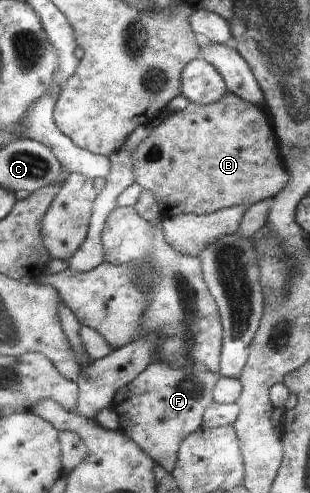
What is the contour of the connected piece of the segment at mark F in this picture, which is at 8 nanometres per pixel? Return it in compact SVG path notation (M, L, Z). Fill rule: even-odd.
M163 360L150 363L131 383L120 387L112 399L111 405L119 414L120 429L128 433L148 454L156 460L159 466L171 474L179 459L180 445L188 436L203 427L204 413L213 402L213 387L219 375L211 373L205 364L195 367L173 368Z

